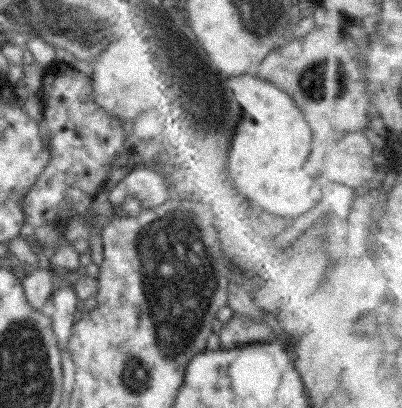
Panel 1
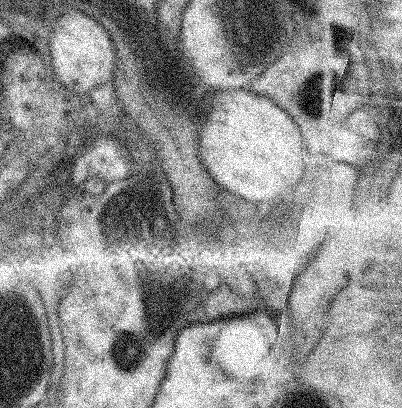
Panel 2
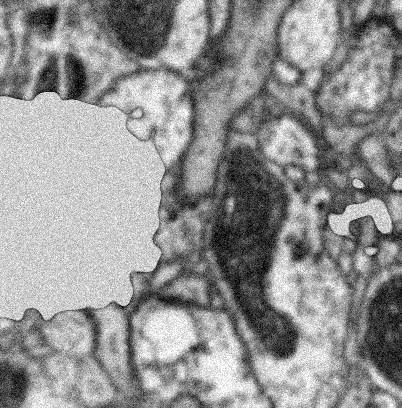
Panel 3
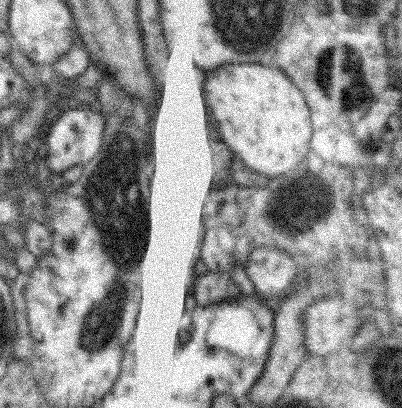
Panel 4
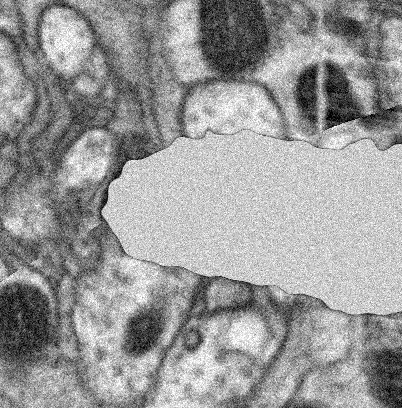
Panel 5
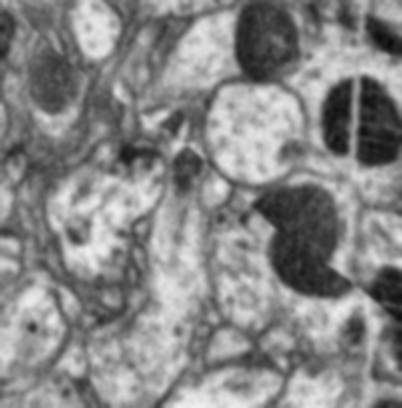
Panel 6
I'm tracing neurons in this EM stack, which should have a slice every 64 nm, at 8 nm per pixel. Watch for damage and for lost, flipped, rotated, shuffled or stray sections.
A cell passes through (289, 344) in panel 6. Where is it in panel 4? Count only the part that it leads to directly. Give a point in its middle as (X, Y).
(272, 272)

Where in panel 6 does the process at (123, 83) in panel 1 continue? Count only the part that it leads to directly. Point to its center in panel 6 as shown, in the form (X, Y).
(94, 25)

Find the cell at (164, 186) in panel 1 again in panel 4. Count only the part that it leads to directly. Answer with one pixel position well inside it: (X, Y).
(74, 142)

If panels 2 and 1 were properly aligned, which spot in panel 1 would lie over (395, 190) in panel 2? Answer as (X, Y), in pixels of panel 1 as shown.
(389, 210)

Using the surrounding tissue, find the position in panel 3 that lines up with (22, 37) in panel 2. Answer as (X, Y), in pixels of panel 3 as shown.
(366, 20)

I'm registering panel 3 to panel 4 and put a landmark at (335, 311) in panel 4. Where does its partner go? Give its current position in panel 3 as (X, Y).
(72, 318)

